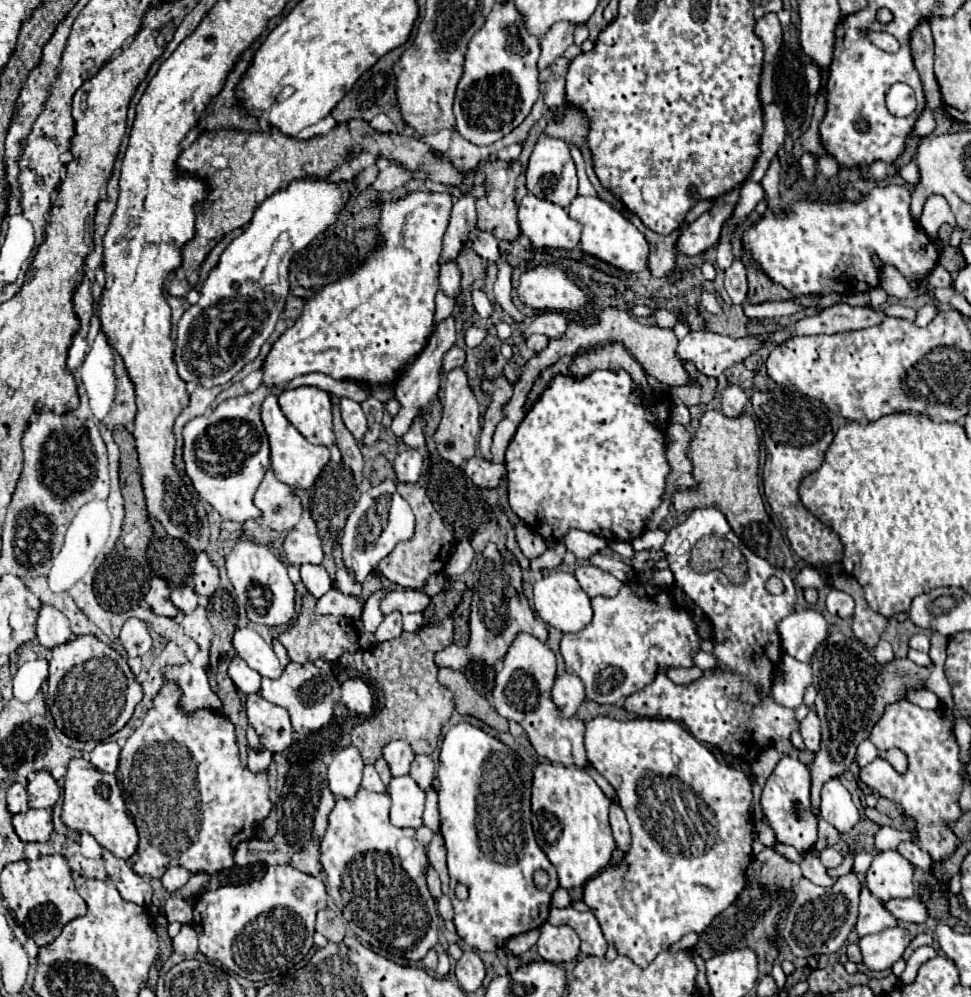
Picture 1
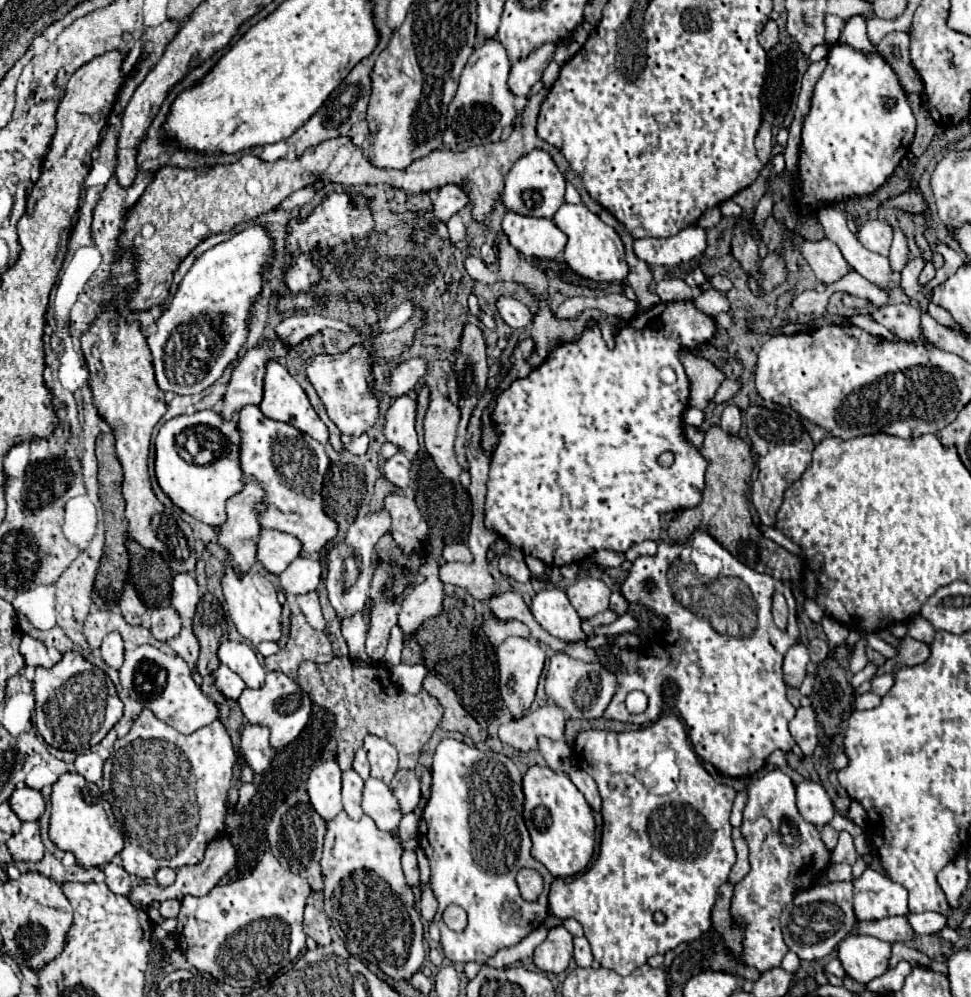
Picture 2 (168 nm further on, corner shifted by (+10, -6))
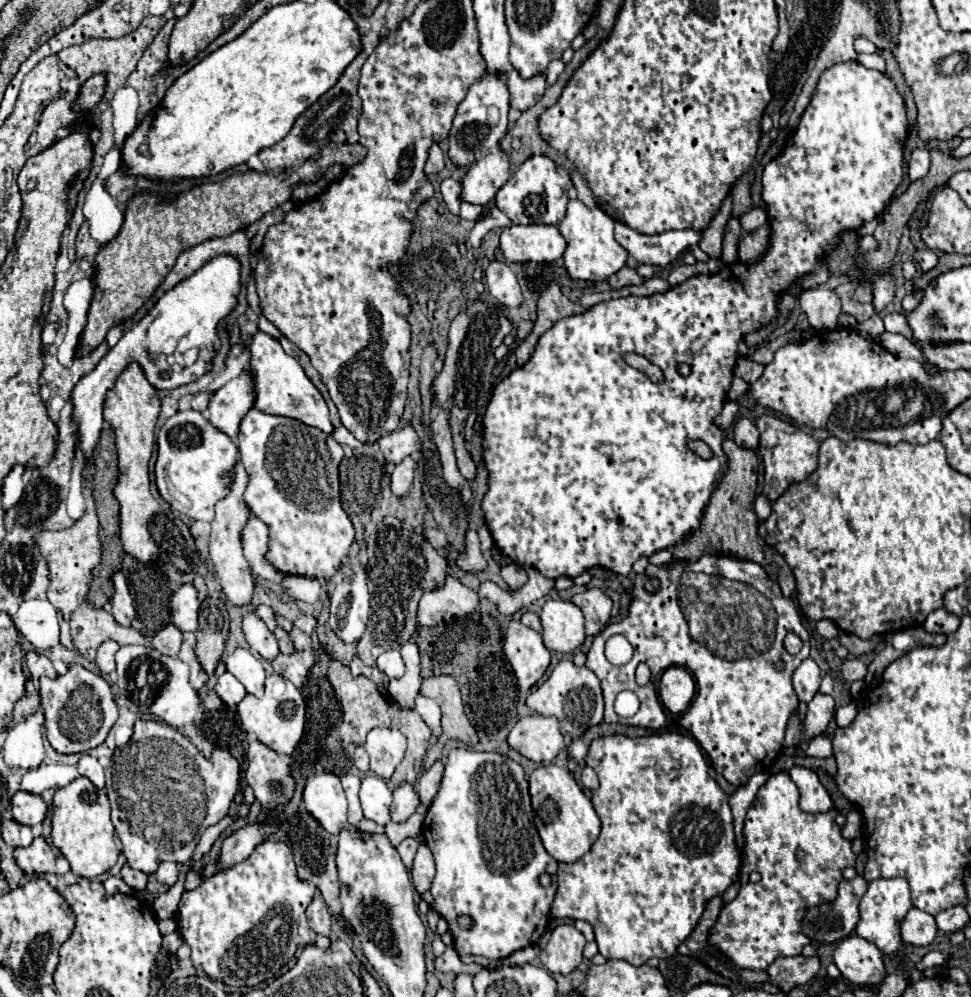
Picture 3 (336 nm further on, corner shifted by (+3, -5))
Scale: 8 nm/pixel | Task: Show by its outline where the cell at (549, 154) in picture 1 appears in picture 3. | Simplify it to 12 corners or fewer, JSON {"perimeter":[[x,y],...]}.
{"perimeter":[[528,157],[494,203],[514,225],[558,225],[570,175]]}

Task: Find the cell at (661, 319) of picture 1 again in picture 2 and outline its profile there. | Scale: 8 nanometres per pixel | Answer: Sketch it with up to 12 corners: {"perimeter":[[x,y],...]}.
{"perimeter":[[563,204],[565,262],[579,276],[625,283],[629,266],[615,228],[585,204]]}

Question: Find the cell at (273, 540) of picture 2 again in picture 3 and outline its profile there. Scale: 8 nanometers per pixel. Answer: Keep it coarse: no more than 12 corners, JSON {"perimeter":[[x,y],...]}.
{"perimeter":[[250,517],[242,547],[252,573],[272,583],[284,575],[264,559],[268,529]]}

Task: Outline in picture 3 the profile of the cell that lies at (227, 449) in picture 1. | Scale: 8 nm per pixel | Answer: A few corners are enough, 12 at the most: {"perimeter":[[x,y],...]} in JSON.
{"perimeter":[[198,411],[158,431],[160,497],[212,521],[238,449]]}

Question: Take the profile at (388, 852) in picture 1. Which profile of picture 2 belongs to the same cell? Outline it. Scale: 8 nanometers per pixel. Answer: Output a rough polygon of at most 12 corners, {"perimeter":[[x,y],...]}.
{"perimeter":[[327,822],[325,912],[353,956],[409,980],[423,922],[401,842]]}

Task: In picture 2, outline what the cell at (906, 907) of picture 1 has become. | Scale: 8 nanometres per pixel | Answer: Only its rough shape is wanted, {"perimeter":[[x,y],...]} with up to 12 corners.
{"perimeter":[[937,912],[907,914],[915,934],[935,934],[947,918]]}

